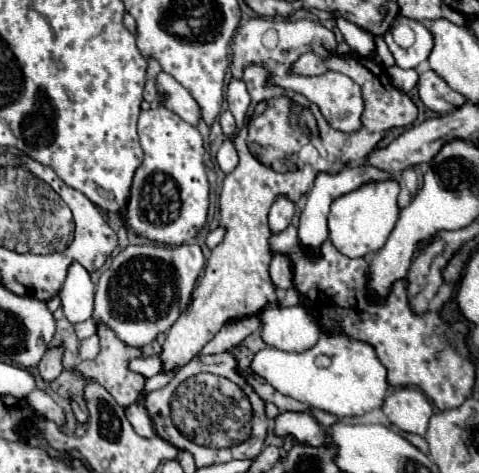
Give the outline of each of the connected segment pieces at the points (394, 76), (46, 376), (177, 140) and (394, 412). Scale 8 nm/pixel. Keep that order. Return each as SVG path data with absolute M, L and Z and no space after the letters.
M391 66L387 70L391 82L395 84L395 88L403 90L403 92L409 92L413 86L417 86L417 72L415 70L403 70L399 66Z
M49 348L47 354L43 356L43 360L41 360L41 364L39 364L39 376L41 376L45 382L53 382L53 380L63 372L61 354L63 354L61 348Z
M160 106L156 109L142 110L137 123L141 148L145 152L143 164L137 168L131 188L131 200L123 212L125 226L139 236L167 246L181 246L191 242L207 222L209 208L209 182L203 166L203 138L195 126L183 122L178 115Z
M395 388L383 402L387 420L403 432L425 436L433 406L429 398L417 388Z

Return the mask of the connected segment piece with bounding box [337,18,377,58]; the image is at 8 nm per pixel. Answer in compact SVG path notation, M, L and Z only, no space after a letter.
M339 18L337 20L337 28L341 30L345 42L349 44L349 48L359 54L359 56L367 56L367 58L373 58L375 56L375 50L377 50L377 44L375 44L375 36L371 36L367 30L359 28L357 24L349 22L349 20L343 20Z

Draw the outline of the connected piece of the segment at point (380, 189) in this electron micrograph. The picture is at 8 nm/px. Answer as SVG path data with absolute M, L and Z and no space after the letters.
M385 180L385 182L369 182L337 198L331 204L329 214L329 240L333 242L333 246L347 258L365 258L367 254L381 250L399 218L397 194L399 182Z

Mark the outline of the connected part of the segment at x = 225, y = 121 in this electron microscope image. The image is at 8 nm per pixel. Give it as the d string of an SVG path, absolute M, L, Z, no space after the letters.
M225 110L225 112L219 116L219 122L221 122L223 134L225 134L227 138L231 138L231 136L233 136L233 132L237 130L237 126L235 126L235 118L231 116L231 112L229 112L229 110Z

